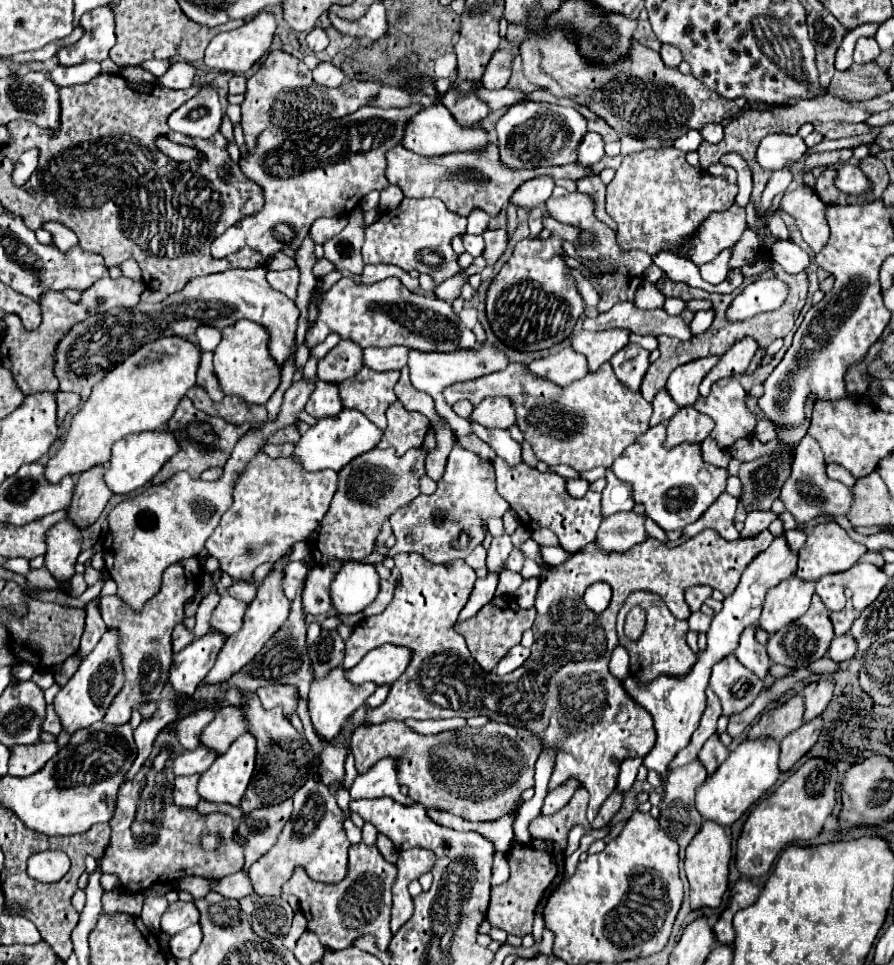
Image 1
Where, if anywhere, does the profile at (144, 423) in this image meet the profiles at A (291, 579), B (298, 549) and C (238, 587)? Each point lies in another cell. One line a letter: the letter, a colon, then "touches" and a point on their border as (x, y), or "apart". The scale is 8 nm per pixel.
A: apart
B: apart
C: apart

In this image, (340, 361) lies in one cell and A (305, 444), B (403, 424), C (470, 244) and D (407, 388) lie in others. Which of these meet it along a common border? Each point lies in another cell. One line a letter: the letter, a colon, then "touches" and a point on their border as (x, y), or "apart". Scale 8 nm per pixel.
A: apart
B: apart
C: apart
D: apart

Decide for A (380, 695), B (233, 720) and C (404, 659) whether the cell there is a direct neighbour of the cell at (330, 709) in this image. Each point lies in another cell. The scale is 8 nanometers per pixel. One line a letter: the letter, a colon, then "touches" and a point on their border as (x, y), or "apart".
A: touches (371, 694)
B: apart
C: touches (356, 683)

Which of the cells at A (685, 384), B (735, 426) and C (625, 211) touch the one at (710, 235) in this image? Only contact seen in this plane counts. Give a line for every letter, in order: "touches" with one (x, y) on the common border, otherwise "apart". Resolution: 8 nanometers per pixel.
A: apart
B: apart
C: touches (703, 223)

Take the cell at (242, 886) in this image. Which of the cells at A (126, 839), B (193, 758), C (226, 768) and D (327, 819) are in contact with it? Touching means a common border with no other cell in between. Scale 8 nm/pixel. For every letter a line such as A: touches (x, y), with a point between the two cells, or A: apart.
A: touches (229, 875)
B: apart
C: apart
D: touches (250, 881)

